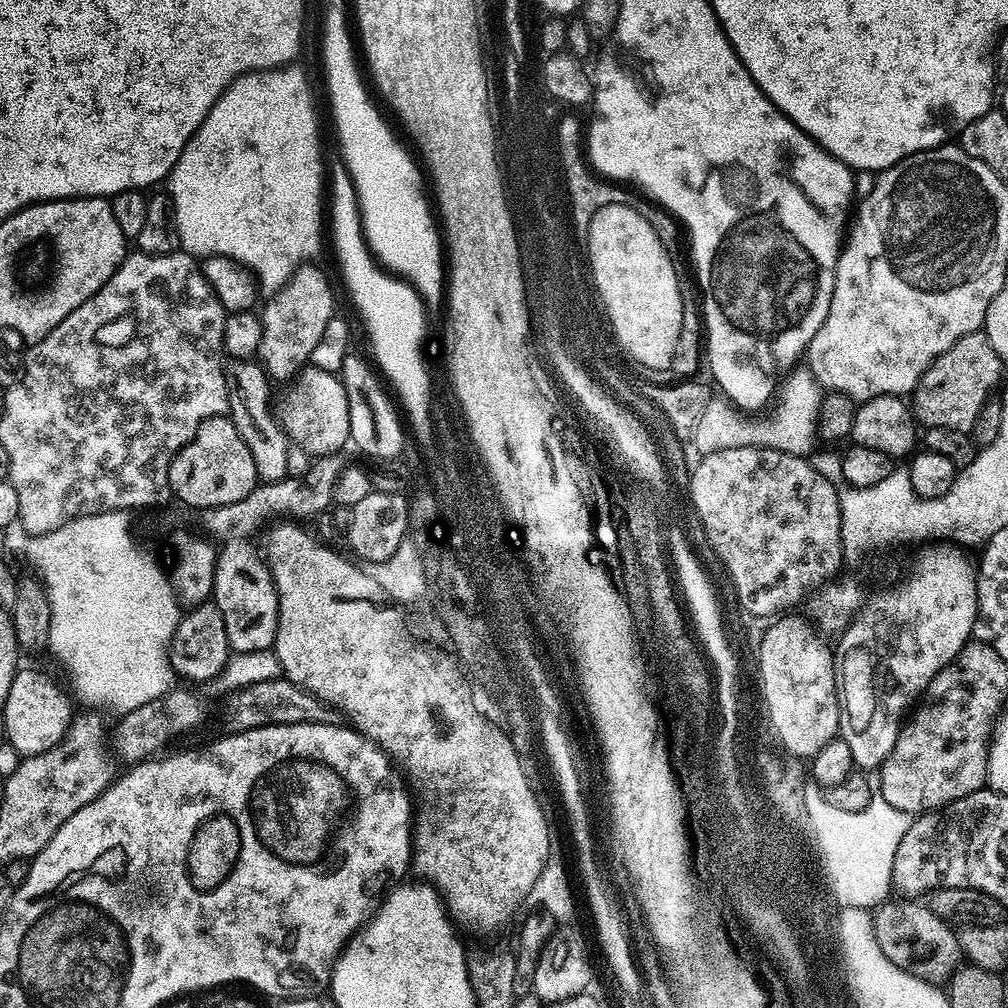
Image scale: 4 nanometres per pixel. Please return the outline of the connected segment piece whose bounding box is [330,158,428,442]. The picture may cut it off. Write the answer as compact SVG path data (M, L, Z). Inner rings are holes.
M336 158L330 164L330 192L332 188L332 240L336 243L336 256L340 259L340 272L344 275L344 284L348 287L348 292L352 295L352 300L356 303L356 308L360 311L360 316L364 319L364 324L368 327L368 340L372 343L372 352L376 355L375 363L380 363L379 371L386 377L387 383L396 387L396 392L400 395L400 402L404 408L405 421L408 425L413 441L428 440L428 424L424 420L424 372L420 372L421 356L416 356L416 344L420 344L420 324L424 302L418 294L409 291L403 279L384 280L372 264L368 264L368 256L364 256L364 248L360 248L360 236L364 233L362 221L360 219L360 209L356 198L356 187L352 185L352 175L348 173L348 166L343 159Z

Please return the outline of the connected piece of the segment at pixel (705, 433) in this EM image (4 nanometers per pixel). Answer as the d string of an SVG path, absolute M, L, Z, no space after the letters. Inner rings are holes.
M793 367L787 375L775 393L769 416L745 414L731 400L713 398L702 413L702 422L698 422L700 442L694 446L695 451L712 452L712 444L732 444L735 448L752 444L756 448L776 448L779 452L807 457L817 447L822 389L807 367Z

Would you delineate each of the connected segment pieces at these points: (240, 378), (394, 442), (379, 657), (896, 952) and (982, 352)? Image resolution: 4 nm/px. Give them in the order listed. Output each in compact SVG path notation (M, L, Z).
M229 359L224 373L228 383L227 415L232 417L238 434L242 434L242 442L246 442L246 450L250 450L250 458L254 458L257 481L268 484L288 478L286 456L290 439L281 427L281 421L275 415L272 417L272 412L268 409L270 377L265 372L263 364L255 359Z
M350 354L342 362L338 373L341 383L345 386L346 398L349 399L350 440L353 445L356 443L366 455L372 456L368 458L375 458L380 462L392 462L399 457L396 455L404 448L406 432L404 428L400 429L401 417L398 412L398 417L396 417L396 412L392 409L387 394L384 393L385 385L382 383L381 377L374 371L373 365L369 364L362 357Z
M280 522L267 533L269 536L266 559L269 568L272 569L272 581L278 594L278 626L276 627L274 651L276 657L280 659L281 673L287 679L293 680L300 688L305 688L311 696L317 696L322 703L328 705L339 715L341 712L348 719L345 721L351 727L355 728L361 736L372 741L373 744L377 744L391 757L395 767L405 777L408 775L412 779L413 789L411 788L411 791L413 793L415 793L414 791L420 792L420 801L417 804L415 801L414 804L410 868L413 873L416 871L424 879L421 881L434 886L451 923L461 929L464 927L468 932L477 932L480 936L506 927L511 922L512 915L519 910L520 903L524 904L527 901L531 894L531 888L538 882L539 876L544 874L545 862L542 846L550 844L544 839L544 835L550 832L550 821L548 822L546 818L548 816L537 793L536 796L532 793L532 788L528 785L527 778L524 777L524 764L520 761L521 753L512 745L507 732L493 733L492 728L487 727L488 723L484 724L484 720L479 720L476 716L475 710L470 710L468 688L463 688L460 672L456 672L456 668L448 661L449 656L435 652L429 644L422 641L419 644L412 644L412 640L408 640L408 632L404 632L404 629L408 627L409 621L404 618L404 612L400 609L403 607L393 606L386 590L378 582L374 582L374 578L370 578L370 574L366 574L359 563L351 564L346 557L339 556L334 549L319 544L310 533L303 532L299 526L301 525L296 522Z
M916 900L887 901L875 911L873 928L882 952L899 968L940 986L956 973L963 959L959 935L927 905Z
M984 331L971 332L958 338L946 354L927 368L911 393L910 404L917 421L925 429L946 426L950 430L971 433L982 406L993 395L992 387L999 382L1000 371L1000 359Z

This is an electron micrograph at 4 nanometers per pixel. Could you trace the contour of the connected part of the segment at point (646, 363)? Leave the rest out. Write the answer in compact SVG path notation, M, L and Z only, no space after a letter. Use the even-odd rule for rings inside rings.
M614 207L605 208L600 212L596 216L595 224L592 224L592 256L600 290L611 308L621 340L624 340L624 344L636 354L635 363L641 369L671 369L674 346L678 346L678 334L682 330L682 280L681 277L676 277L671 254L664 249L659 234L652 229L652 224L643 216L643 211L639 207L633 212L626 208Z

